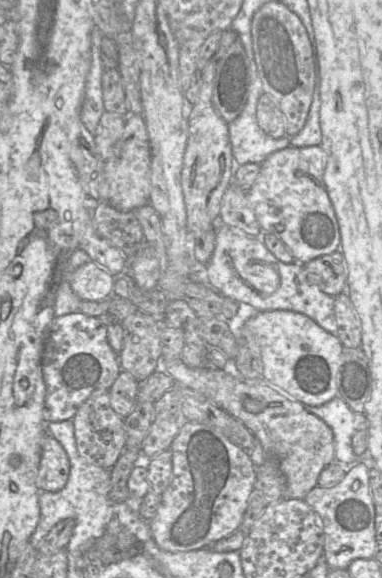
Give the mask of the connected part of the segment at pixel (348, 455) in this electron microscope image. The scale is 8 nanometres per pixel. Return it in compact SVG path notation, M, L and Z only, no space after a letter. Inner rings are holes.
M336 395L319 406L304 405L304 409L323 420L331 428L334 436L333 463L355 461L357 456L351 445L355 413L348 405Z

